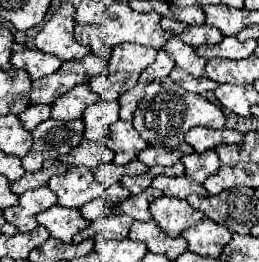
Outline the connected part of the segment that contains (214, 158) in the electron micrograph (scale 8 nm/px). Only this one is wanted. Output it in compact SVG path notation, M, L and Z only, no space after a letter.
M207 150L203 154L183 154L181 162L185 164L185 176L193 178L199 184L203 184L207 176L215 174L221 168L221 160L215 150Z

